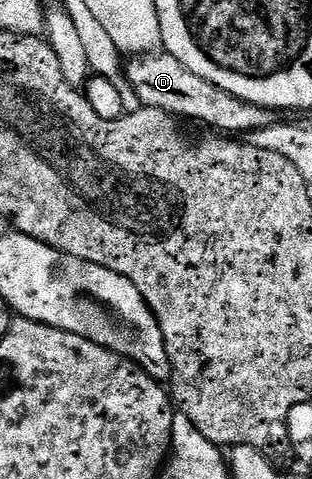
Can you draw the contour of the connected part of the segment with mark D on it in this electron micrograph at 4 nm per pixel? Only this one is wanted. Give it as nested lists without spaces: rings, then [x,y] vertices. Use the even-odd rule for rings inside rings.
[[[157,51],[151,55],[140,55],[128,65],[128,81],[136,92],[136,97],[141,106],[150,109],[161,109],[171,113],[177,119],[189,117],[192,121],[201,121],[209,125],[209,130],[220,135],[251,135],[258,131],[277,124],[277,110],[258,107],[254,103],[246,103],[230,91],[222,91],[222,87],[214,87],[202,75],[194,75],[178,59],[174,59],[169,53]]]

